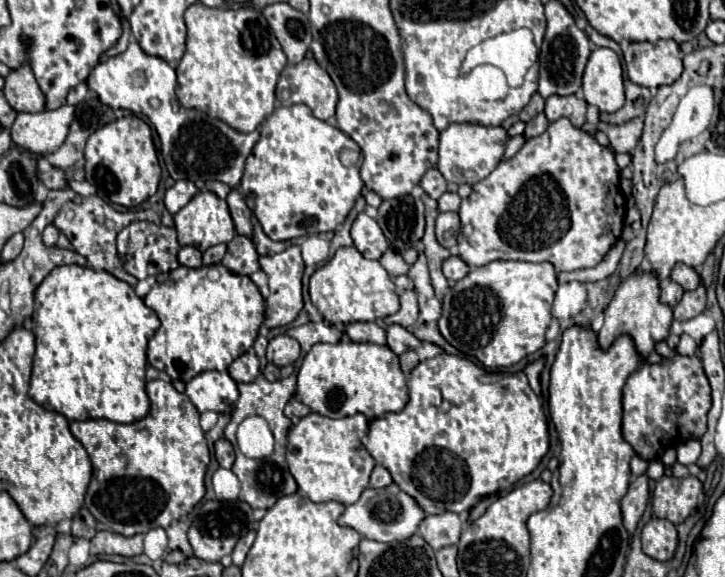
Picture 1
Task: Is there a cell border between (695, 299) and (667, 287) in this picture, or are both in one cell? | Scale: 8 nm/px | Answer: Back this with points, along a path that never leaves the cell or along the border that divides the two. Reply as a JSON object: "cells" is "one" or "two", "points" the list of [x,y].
{"cells":"two","points":[[673,309],[675,308],[675,305],[678,305],[678,302],[682,300],[685,291]]}

